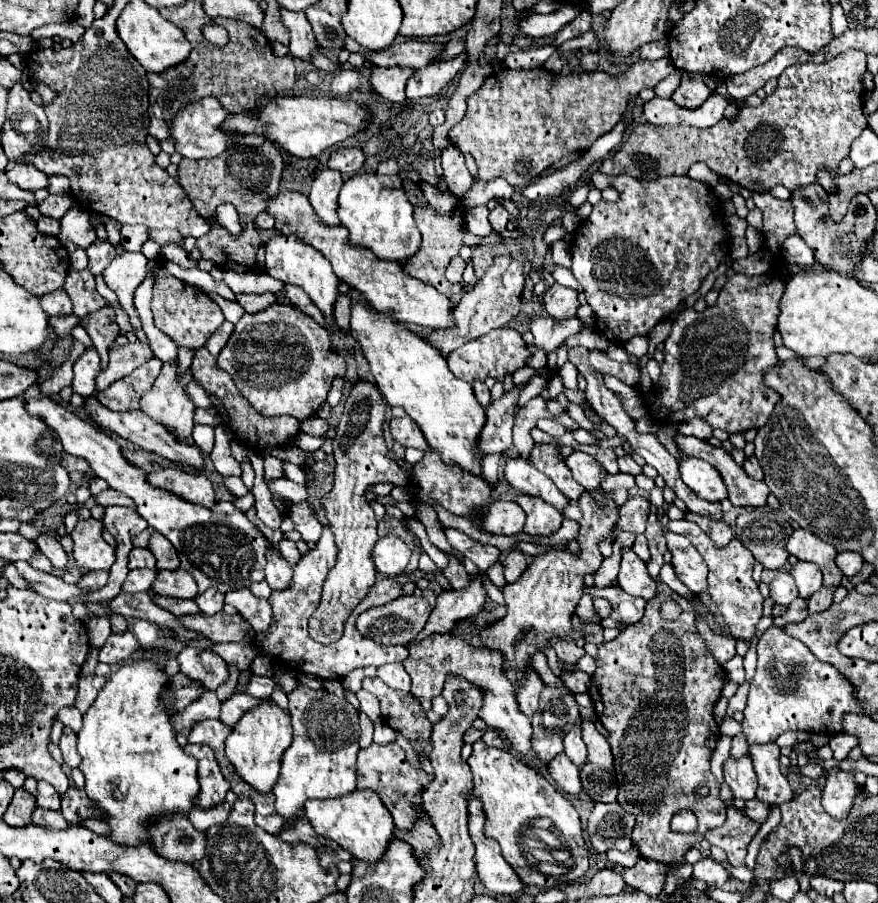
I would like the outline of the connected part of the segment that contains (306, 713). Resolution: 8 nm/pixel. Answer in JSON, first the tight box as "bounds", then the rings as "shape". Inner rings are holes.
{"bounds":[275,686,359,818],"shape":[[[297,686],[289,694],[289,712],[293,720],[293,744],[285,750],[275,794],[275,810],[285,818],[299,814],[307,800],[341,798],[355,790],[355,758],[359,752],[357,710],[343,698],[327,690]]]}

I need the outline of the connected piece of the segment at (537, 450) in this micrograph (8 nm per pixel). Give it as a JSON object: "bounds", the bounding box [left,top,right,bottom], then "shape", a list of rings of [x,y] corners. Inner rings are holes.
{"bounds":[531,444,585,500],"shape":[[[535,444],[531,452],[531,464],[537,466],[537,470],[541,470],[543,474],[547,474],[567,498],[577,500],[585,492],[585,488],[579,482],[575,482],[569,474],[569,468],[563,464],[563,458],[559,456],[555,446]]]}

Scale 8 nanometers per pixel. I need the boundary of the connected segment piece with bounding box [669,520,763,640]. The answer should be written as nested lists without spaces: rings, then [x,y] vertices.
[[[687,520],[669,522],[669,530],[675,534],[683,534],[691,540],[691,544],[697,548],[697,552],[703,556],[703,560],[709,566],[709,594],[713,602],[719,606],[719,612],[725,616],[727,630],[733,638],[745,638],[751,640],[757,632],[757,622],[763,618],[763,596],[757,588],[757,582],[753,580],[753,554],[737,540],[733,538],[723,550],[715,548],[713,542],[703,534],[703,530]]]

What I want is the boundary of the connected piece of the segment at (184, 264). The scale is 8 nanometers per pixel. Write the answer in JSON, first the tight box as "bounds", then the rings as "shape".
{"bounds":[161,244,197,268],"shape":[[[167,244],[161,248],[161,256],[179,264],[181,268],[197,268],[197,260],[193,260],[191,256],[187,256],[187,252],[183,248],[179,248],[177,244]]]}

